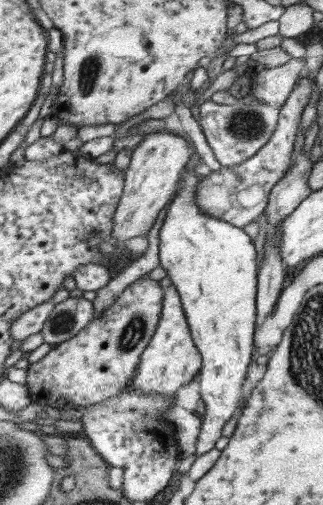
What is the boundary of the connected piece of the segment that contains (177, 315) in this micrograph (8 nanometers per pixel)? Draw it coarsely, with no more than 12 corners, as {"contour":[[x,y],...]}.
{"contour":[[171,284],[132,387],[175,397],[202,369]]}

